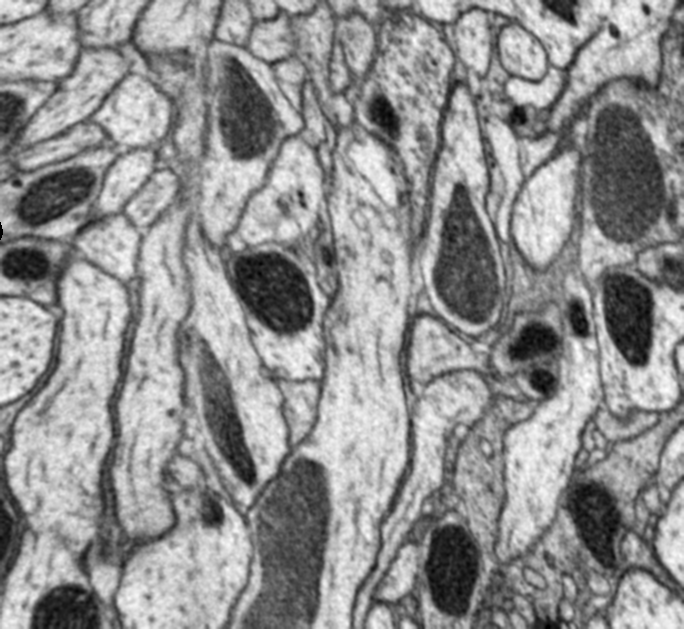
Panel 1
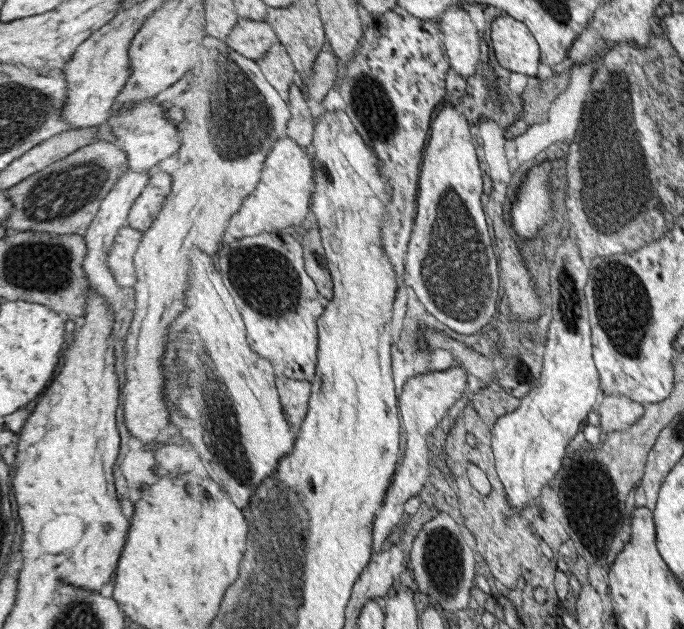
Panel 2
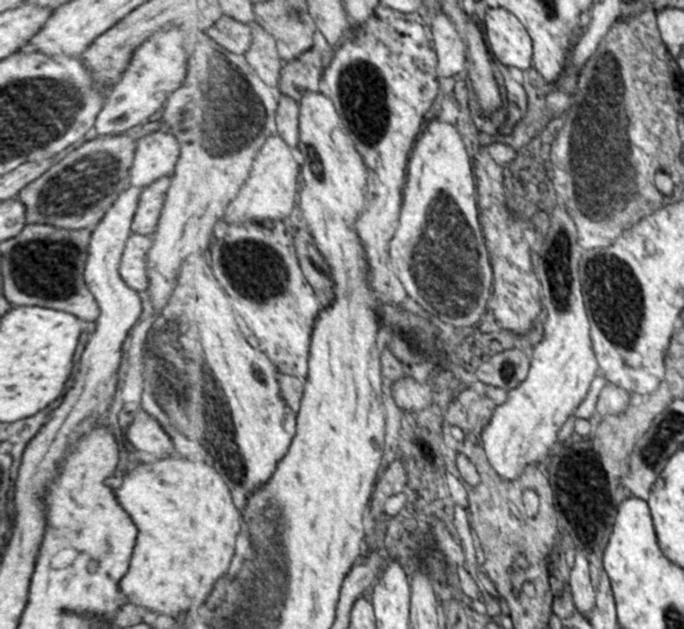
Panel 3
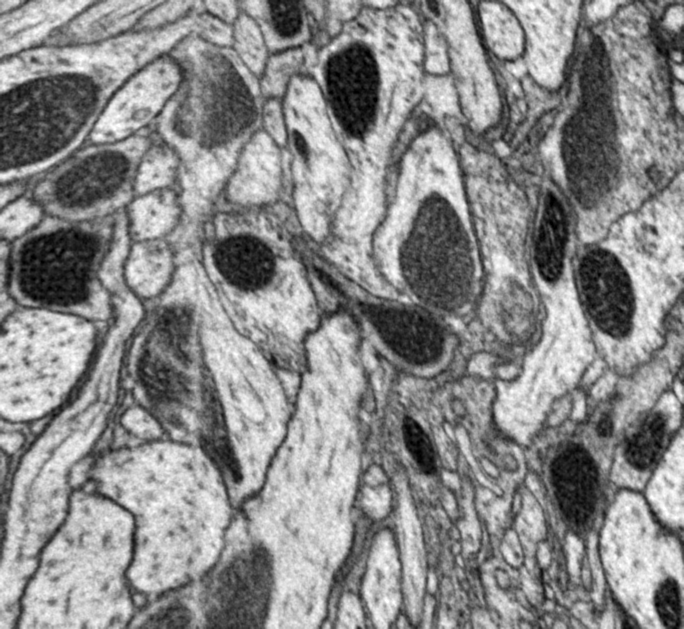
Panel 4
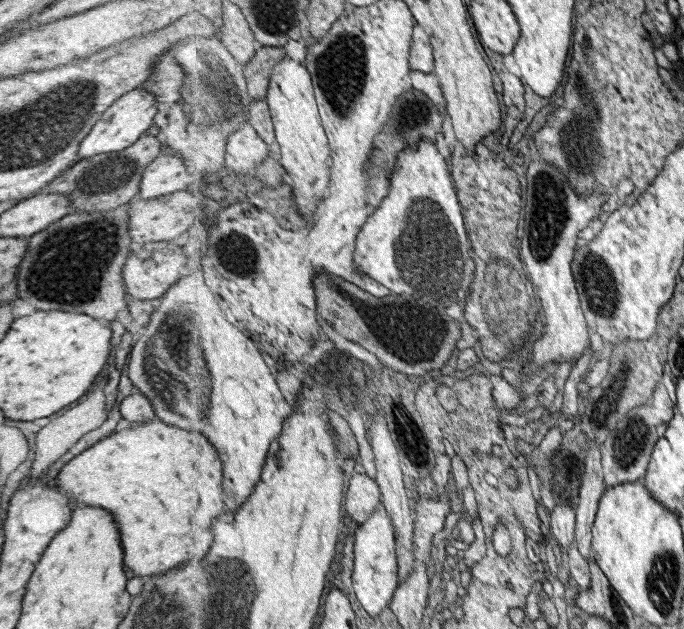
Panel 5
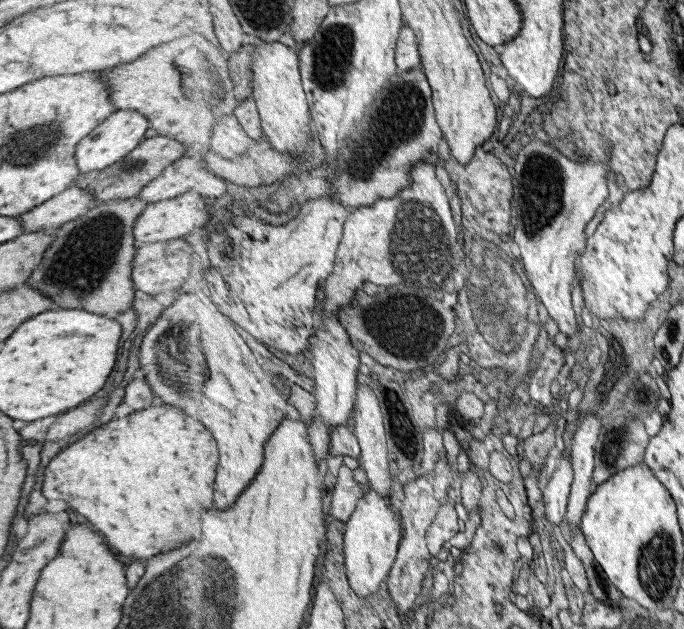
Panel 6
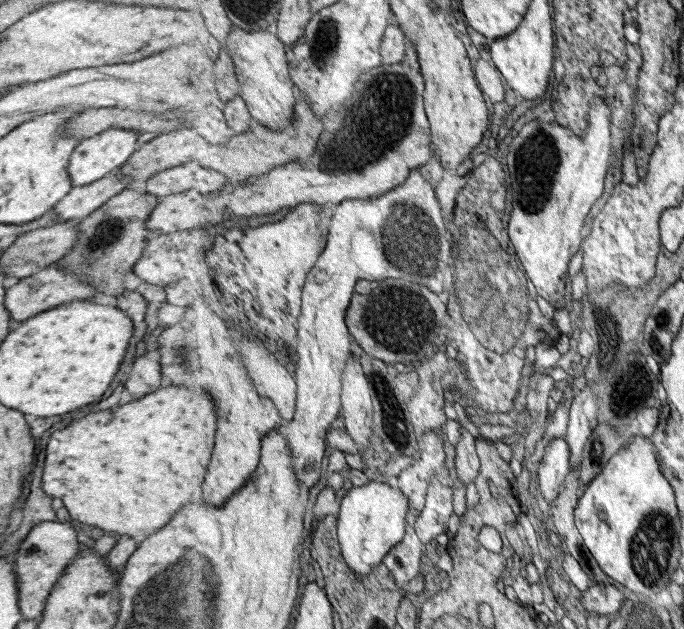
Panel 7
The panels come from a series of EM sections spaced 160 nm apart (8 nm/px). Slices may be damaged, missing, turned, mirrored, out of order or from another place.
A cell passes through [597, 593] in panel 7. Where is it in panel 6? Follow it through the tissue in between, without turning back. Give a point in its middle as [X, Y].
[596, 617]

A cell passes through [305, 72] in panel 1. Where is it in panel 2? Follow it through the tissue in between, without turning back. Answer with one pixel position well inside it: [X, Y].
[279, 68]

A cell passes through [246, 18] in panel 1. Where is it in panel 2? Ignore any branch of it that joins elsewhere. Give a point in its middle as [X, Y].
[222, 14]

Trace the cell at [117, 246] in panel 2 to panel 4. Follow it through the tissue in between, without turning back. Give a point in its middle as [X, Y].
[148, 272]

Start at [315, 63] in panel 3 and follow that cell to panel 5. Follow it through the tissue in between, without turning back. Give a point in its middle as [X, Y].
[259, 72]

